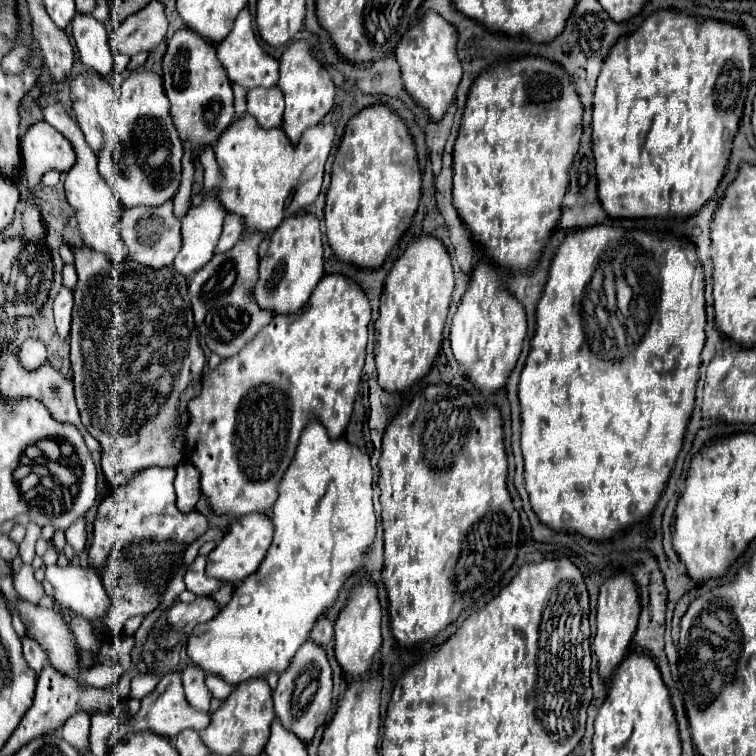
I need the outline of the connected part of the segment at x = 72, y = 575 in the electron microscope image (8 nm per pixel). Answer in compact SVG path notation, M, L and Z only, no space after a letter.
M52 564L44 568L46 580L54 588L54 598L60 604L84 614L92 624L98 624L110 606L110 598L92 566Z

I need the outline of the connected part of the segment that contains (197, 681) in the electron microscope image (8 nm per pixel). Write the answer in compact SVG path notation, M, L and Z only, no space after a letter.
M194 664L182 668L182 684L184 684L188 702L192 704L192 708L208 712L212 696L204 684L204 678L206 678L206 672L200 668L194 668Z

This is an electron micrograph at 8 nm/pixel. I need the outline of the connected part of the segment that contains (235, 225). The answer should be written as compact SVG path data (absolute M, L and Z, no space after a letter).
M228 214L226 216L226 222L224 222L224 230L222 230L222 236L216 244L216 252L228 252L242 236L244 232L244 224L240 220L240 216L234 216L234 214Z

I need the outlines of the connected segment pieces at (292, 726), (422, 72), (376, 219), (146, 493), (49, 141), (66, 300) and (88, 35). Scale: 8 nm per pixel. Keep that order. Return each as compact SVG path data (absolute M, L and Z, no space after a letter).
M306 640L298 650L292 666L280 674L278 688L274 690L274 710L282 726L294 732L300 740L312 742L320 724L326 722L326 716L332 708L332 668L326 660L322 646Z
M430 10L416 26L412 26L404 34L400 46L396 48L396 60L400 64L406 92L414 98L418 106L428 112L434 122L438 122L446 114L448 106L456 100L456 88L462 78L462 64L456 56L456 42L456 28L448 24L440 14Z
M384 104L370 106L350 118L344 138L338 146L332 166L332 182L326 194L326 236L338 260L354 264L362 270L376 270L384 264L402 234L410 228L420 202L420 166L416 160L414 140L400 118Z
M146 468L100 504L94 522L92 546L88 550L88 558L94 568L100 568L106 562L118 542L130 544L138 540L176 540L190 544L208 530L208 520L200 512L184 514L178 510L174 490L175 477L175 468Z
M38 122L26 132L21 139L21 151L26 161L28 182L33 189L40 183L44 172L68 172L76 162L70 140L48 122Z
M62 288L54 300L54 324L60 338L68 338L70 334L70 320L72 320L72 306L74 294L68 288Z
M76 14L72 20L72 36L82 64L100 76L108 76L112 72L112 52L106 24L90 14Z

